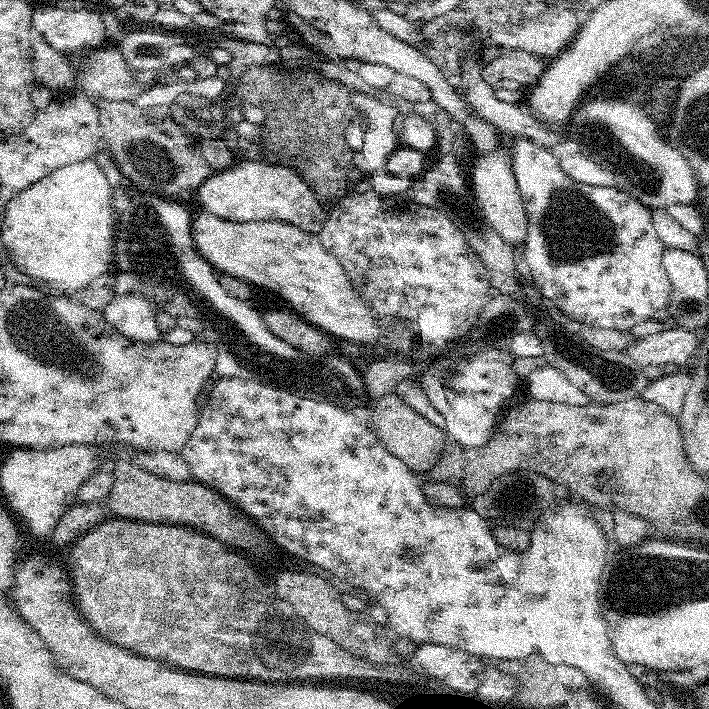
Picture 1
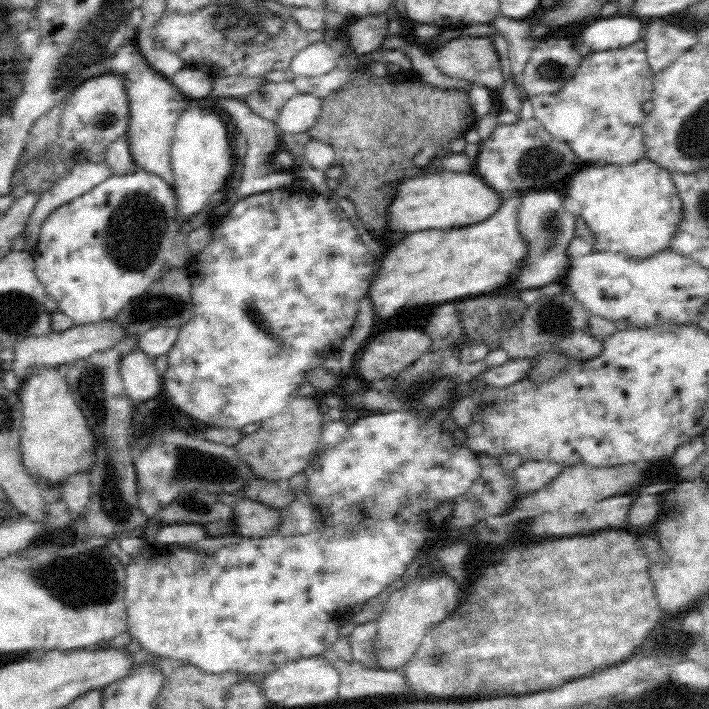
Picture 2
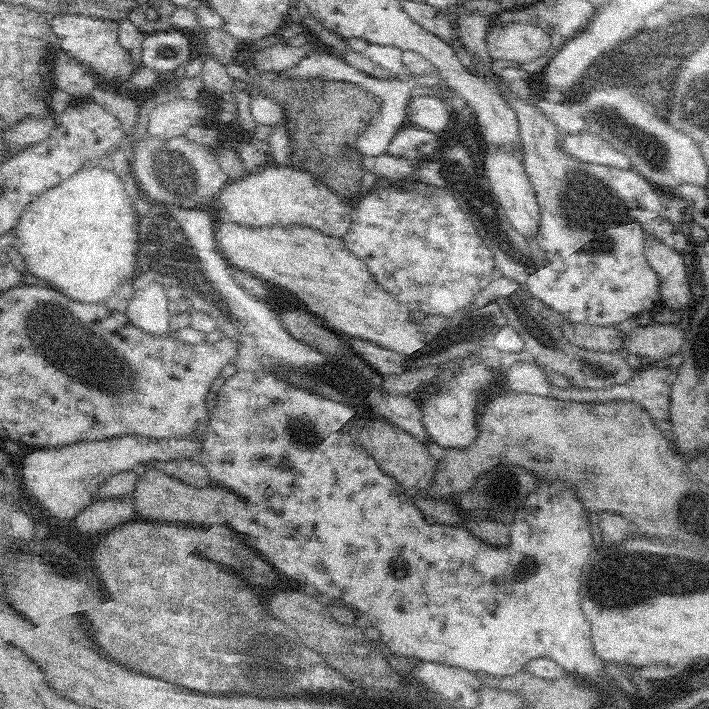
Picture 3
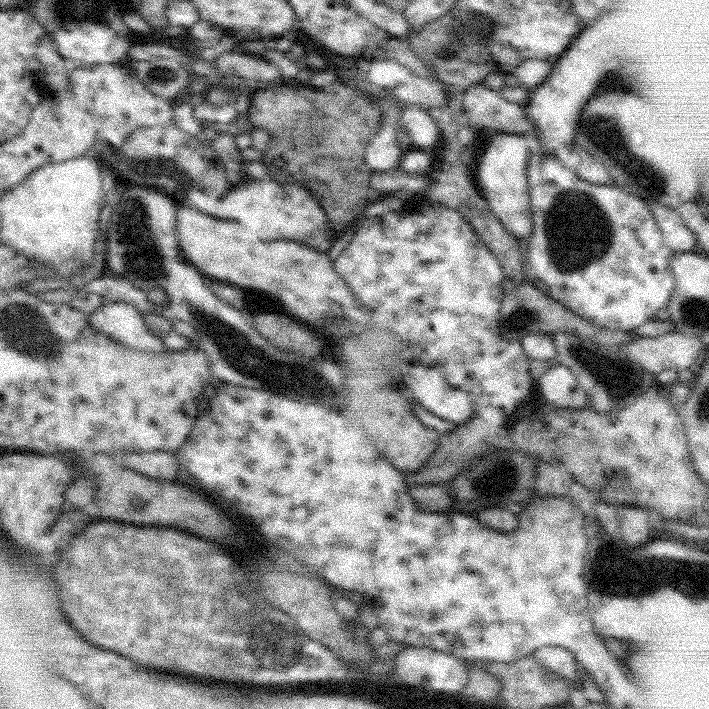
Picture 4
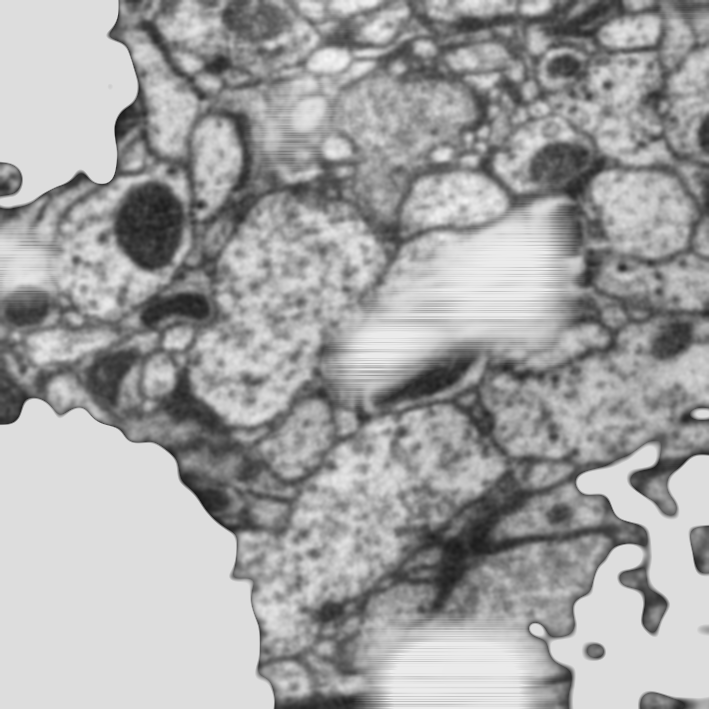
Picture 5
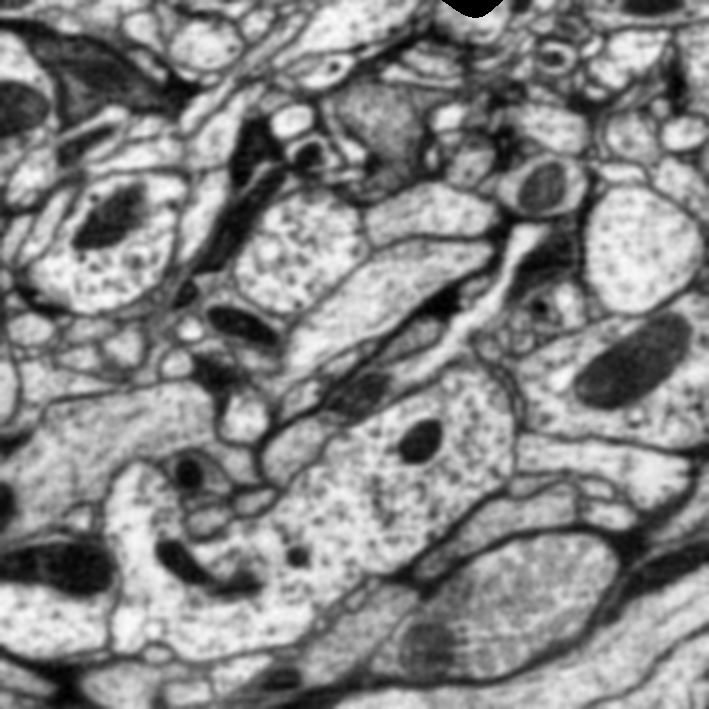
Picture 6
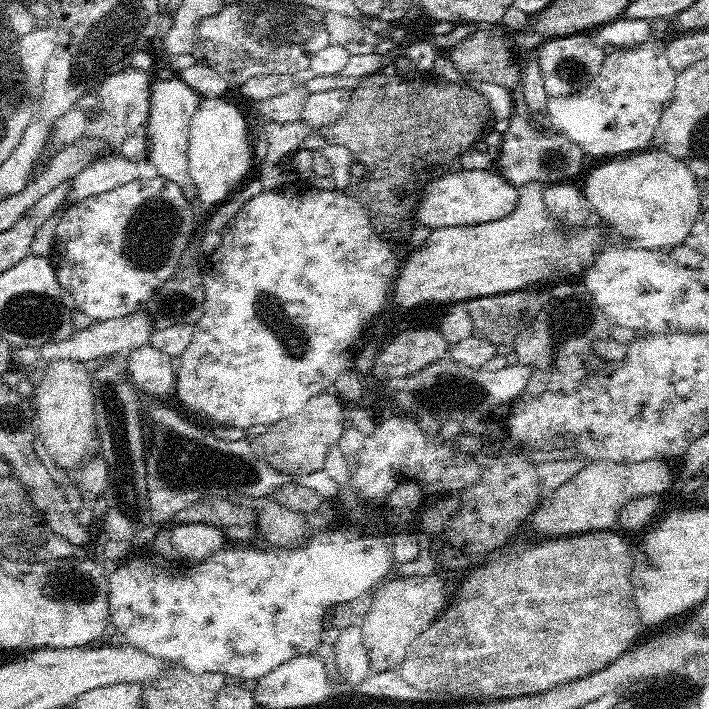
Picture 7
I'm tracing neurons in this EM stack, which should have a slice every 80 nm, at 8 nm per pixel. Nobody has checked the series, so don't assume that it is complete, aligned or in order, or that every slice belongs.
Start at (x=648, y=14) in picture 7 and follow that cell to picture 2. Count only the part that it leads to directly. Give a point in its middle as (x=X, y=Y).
(x=668, y=0)

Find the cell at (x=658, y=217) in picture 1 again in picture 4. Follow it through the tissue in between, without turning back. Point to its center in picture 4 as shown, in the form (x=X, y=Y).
(x=674, y=235)

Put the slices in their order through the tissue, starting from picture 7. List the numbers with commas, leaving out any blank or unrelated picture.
7, 2, 5, 4, 1, 3, 6

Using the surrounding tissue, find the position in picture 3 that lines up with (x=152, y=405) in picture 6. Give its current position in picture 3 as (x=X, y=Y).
(x=543, y=413)

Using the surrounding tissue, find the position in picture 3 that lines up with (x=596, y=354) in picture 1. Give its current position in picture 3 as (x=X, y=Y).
(x=579, y=351)

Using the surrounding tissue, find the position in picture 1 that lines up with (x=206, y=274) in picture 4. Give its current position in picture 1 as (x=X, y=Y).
(x=215, y=274)

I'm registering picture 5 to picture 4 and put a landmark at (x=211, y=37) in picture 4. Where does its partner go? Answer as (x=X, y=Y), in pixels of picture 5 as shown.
(x=510, y=26)

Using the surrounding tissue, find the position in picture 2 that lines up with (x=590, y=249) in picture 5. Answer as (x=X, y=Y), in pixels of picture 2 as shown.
(x=573, y=251)

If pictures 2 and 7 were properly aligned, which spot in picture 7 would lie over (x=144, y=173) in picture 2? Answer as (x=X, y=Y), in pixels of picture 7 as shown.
(x=161, y=171)

